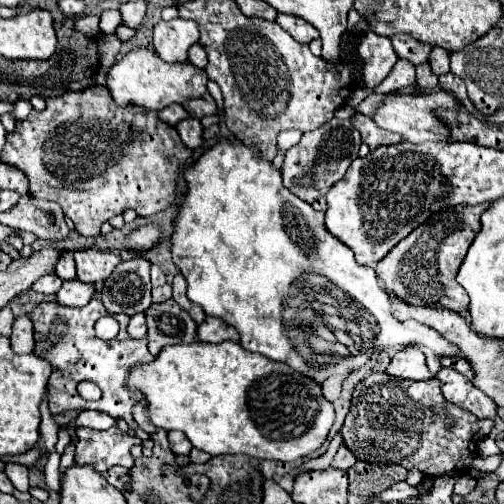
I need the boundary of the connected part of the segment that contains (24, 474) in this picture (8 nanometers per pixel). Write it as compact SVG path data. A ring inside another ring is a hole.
M6 463L6 469L4 473L8 475L8 479L12 481L12 485L20 491L28 491L30 485L28 485L28 467L26 465L20 465L20 463Z

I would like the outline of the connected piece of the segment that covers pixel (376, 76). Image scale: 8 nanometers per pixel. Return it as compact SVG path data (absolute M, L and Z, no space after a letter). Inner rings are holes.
M372 31L366 33L360 39L358 57L362 61L364 85L366 87L380 85L388 77L388 73L392 71L394 63L398 61L398 55L396 55L390 39L380 37L380 35L372 33Z

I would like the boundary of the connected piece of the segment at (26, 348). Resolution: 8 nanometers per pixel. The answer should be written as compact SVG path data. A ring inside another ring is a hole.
M20 315L14 321L12 327L12 351L14 353L32 353L34 347L34 331L32 331L32 321L28 315Z

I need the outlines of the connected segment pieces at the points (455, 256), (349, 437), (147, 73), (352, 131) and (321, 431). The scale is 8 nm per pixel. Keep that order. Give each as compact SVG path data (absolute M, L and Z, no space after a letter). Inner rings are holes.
M480 203L476 207L446 207L438 211L420 227L416 227L406 239L402 239L390 253L380 259L376 267L378 279L384 287L406 303L422 305L422 307L446 307L450 311L464 311L468 307L468 295L458 285L456 273L470 249L474 237L480 231L480 215L488 209L488 203Z
M370 373L366 379L362 379L356 385L352 393L352 407L344 419L340 433L344 445L360 461L374 463L374 465L402 465L408 471L418 469L426 477L438 477L452 471L466 473L472 467L472 459L476 457L476 443L488 437L492 429L494 429L494 421L472 419L470 415L466 415L466 411L460 411L458 407L446 403L438 379L412 383L406 379L396 379L386 373Z
M134 49L122 57L120 63L114 63L108 73L108 91L118 107L138 105L144 109L164 109L170 103L184 103L196 95L206 93L208 77L190 63L164 63L150 49Z
M330 119L328 123L324 123L324 127L318 127L312 133L304 133L300 143L286 151L284 165L282 165L284 187L290 189L302 201L308 201L308 203L316 201L318 197L326 195L328 189L336 181L340 181L344 177L350 163L358 157L360 145L362 145L360 133L348 119L346 121Z
M202 341L168 345L152 363L136 365L130 371L128 385L140 389L148 399L148 415L156 427L182 431L196 449L206 451L212 457L242 453L256 459L296 461L320 449L334 423L334 407L324 399L320 385L314 379L294 371L286 363L276 363L264 355L250 353L234 341L224 341L220 345Z

